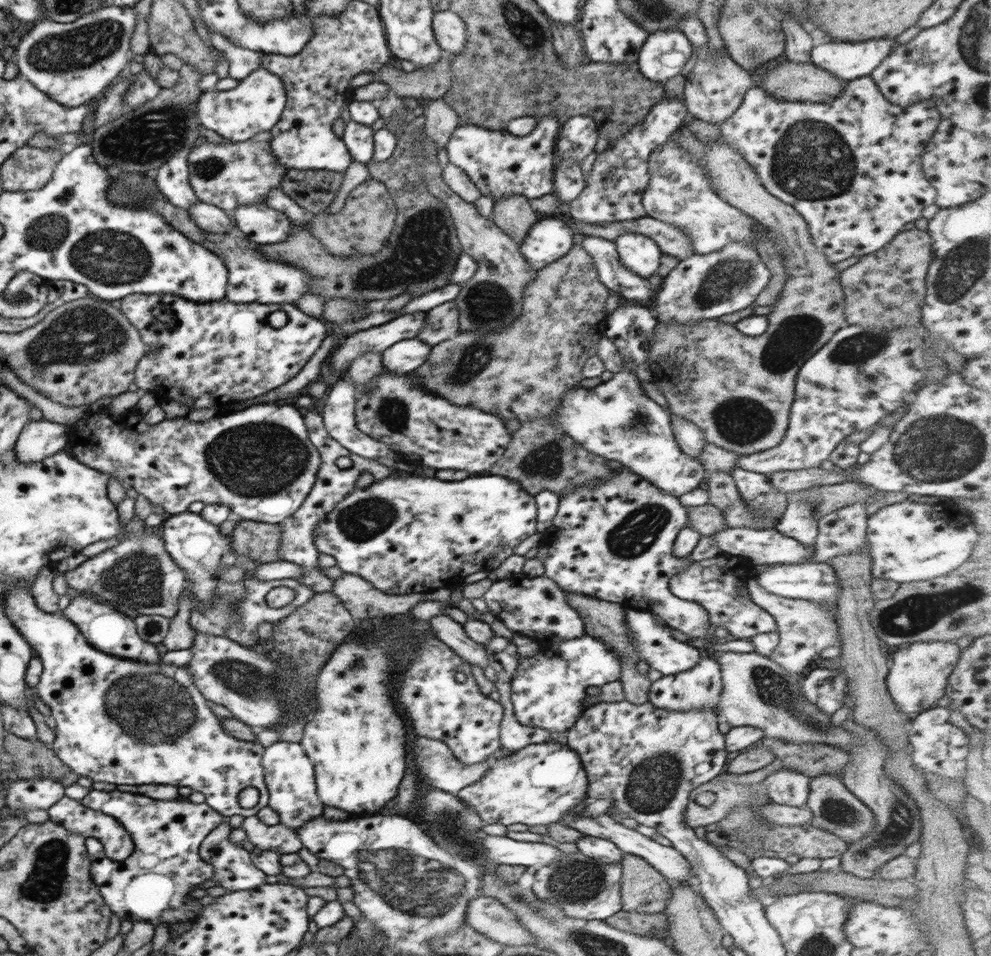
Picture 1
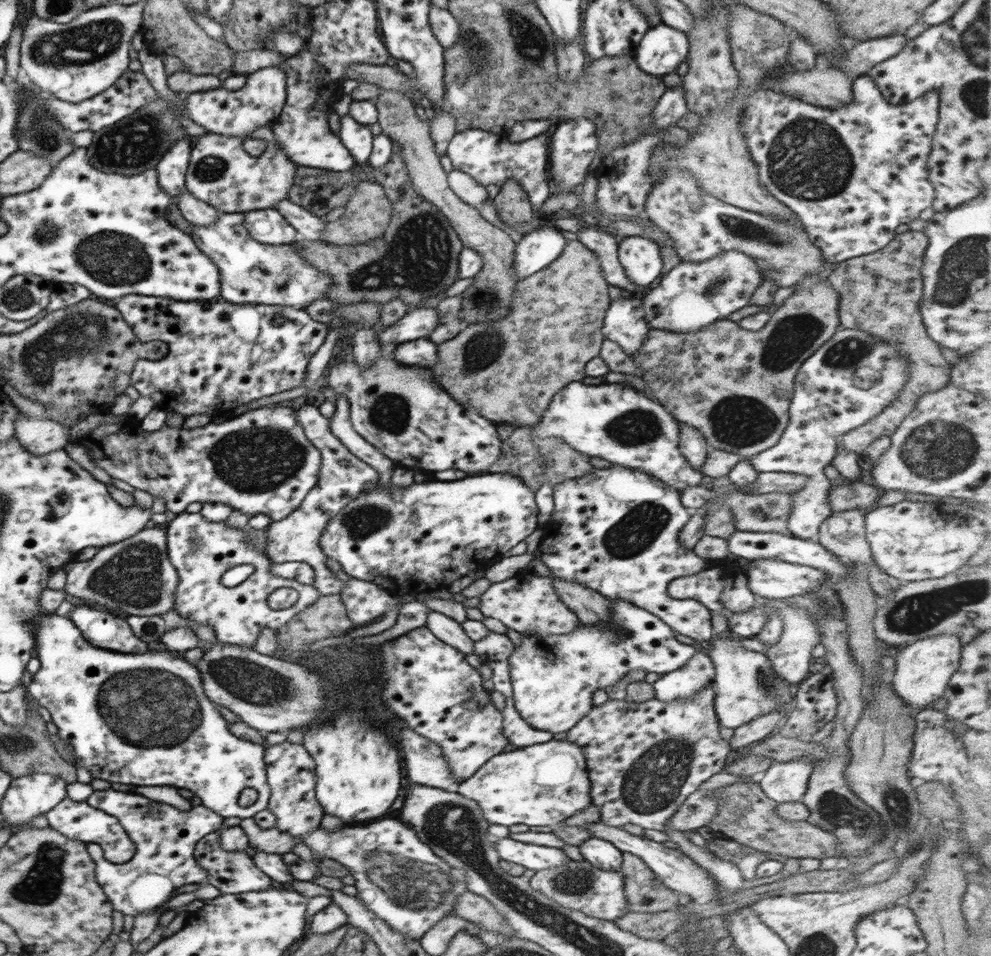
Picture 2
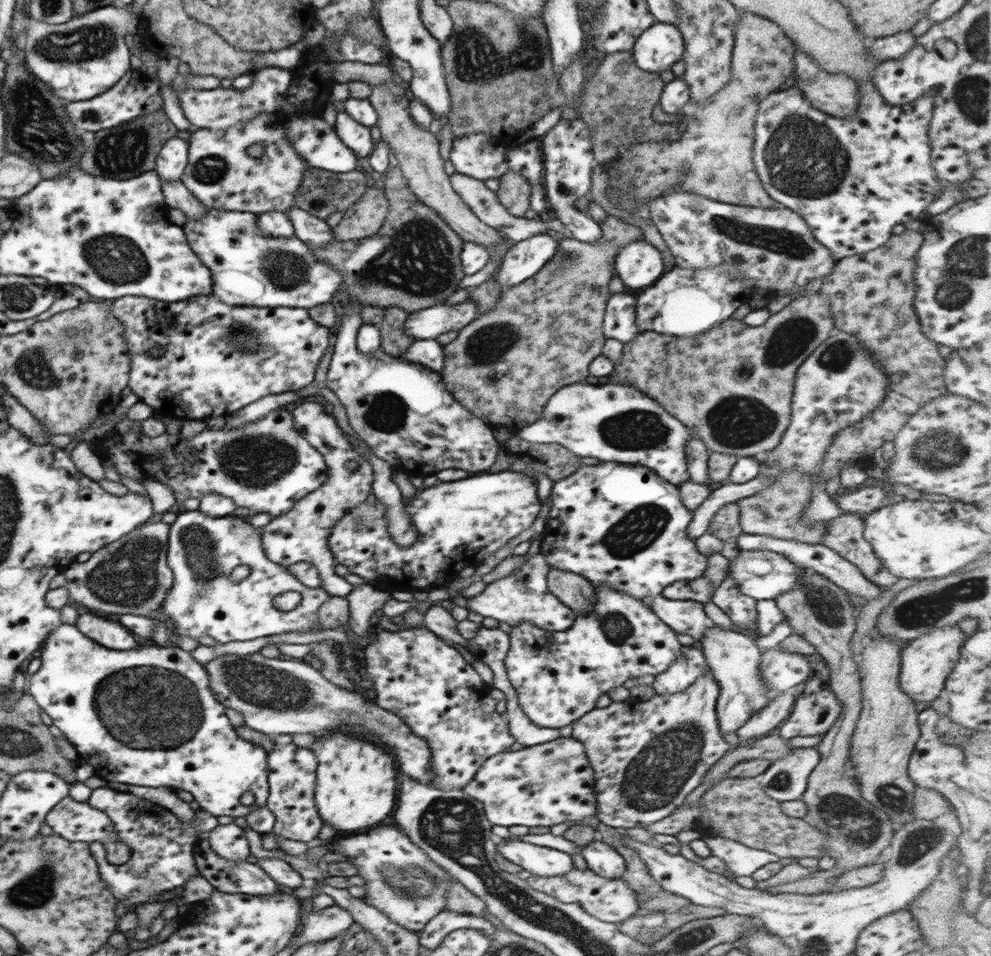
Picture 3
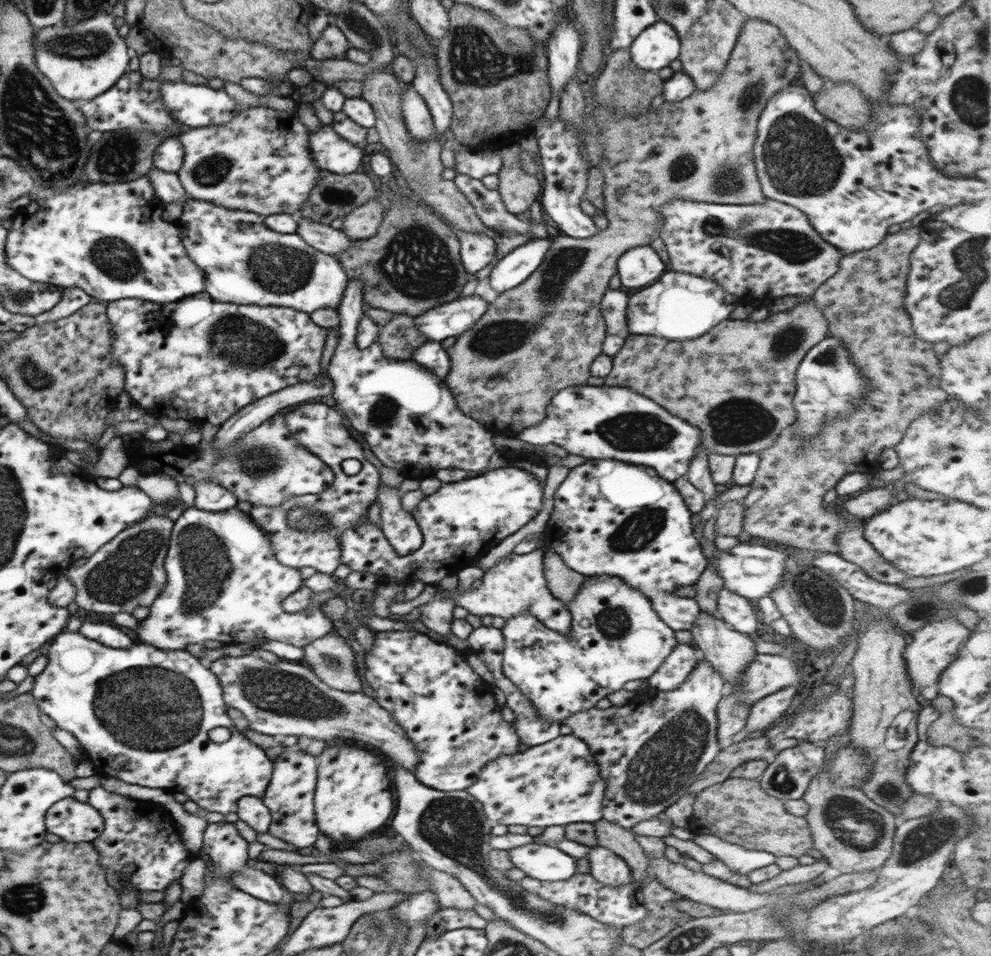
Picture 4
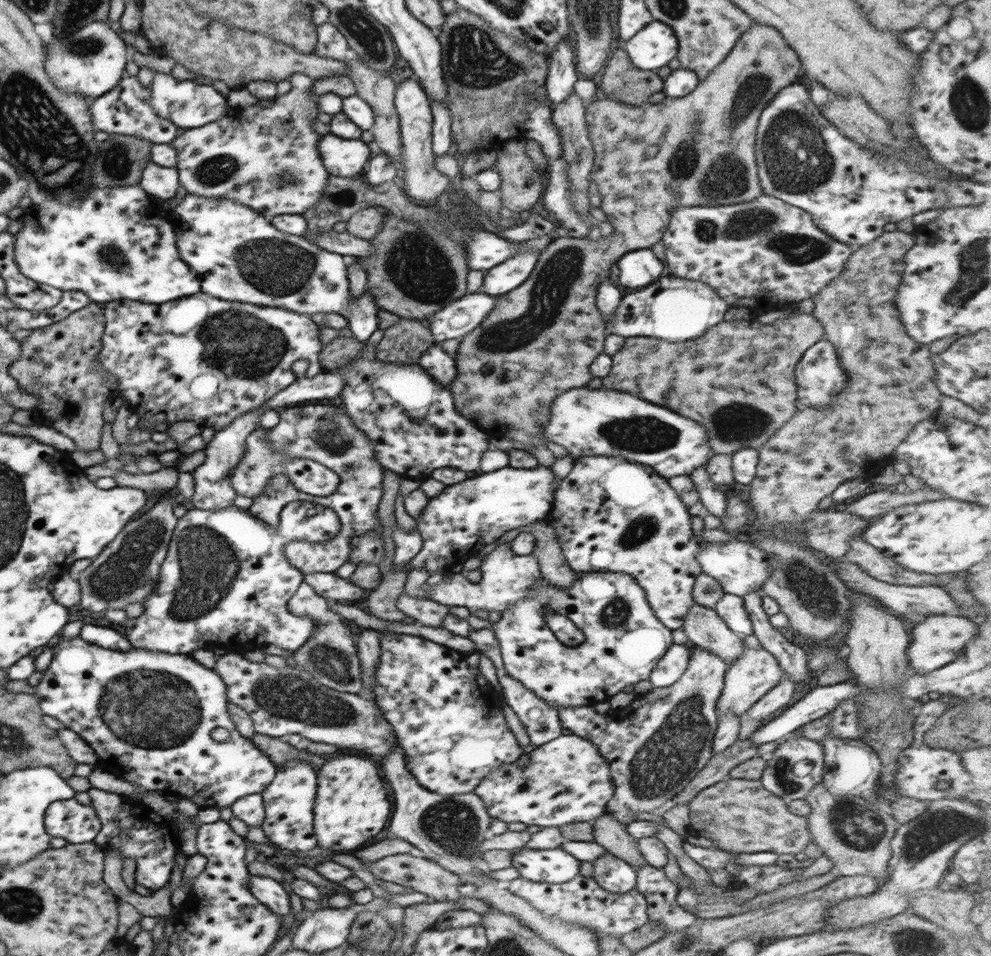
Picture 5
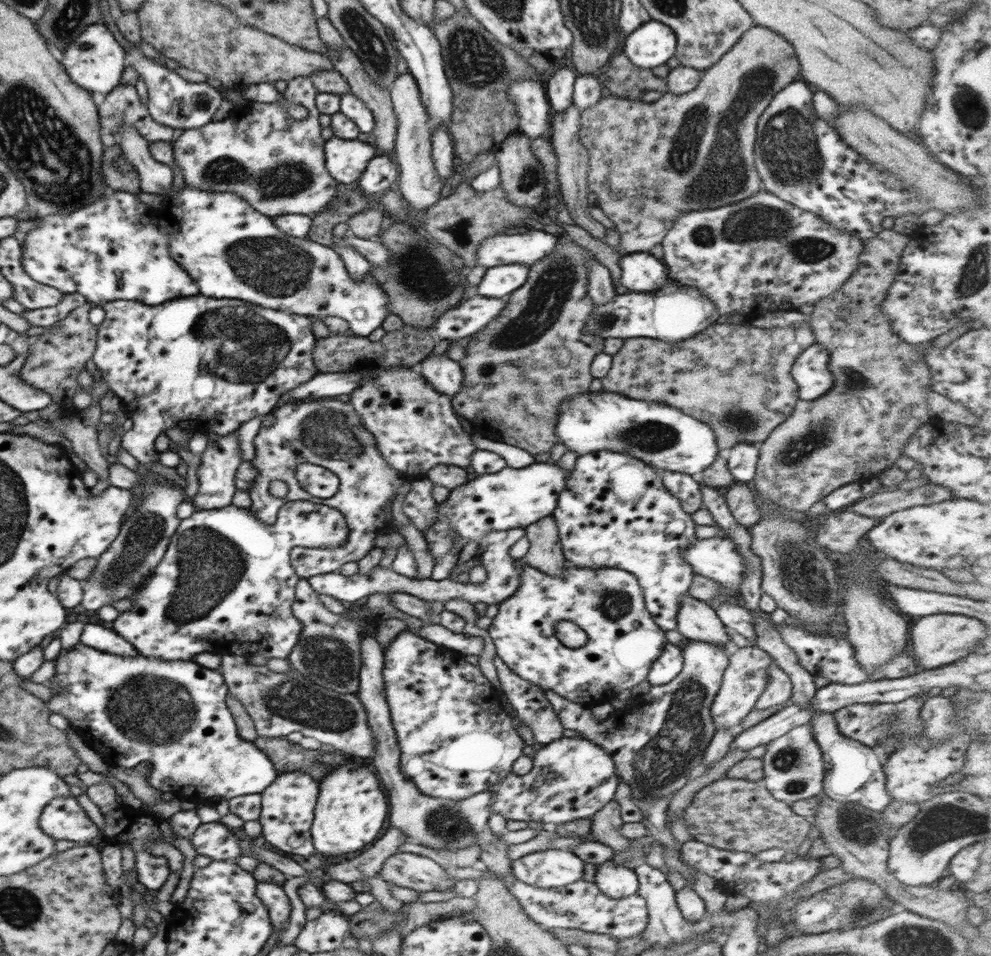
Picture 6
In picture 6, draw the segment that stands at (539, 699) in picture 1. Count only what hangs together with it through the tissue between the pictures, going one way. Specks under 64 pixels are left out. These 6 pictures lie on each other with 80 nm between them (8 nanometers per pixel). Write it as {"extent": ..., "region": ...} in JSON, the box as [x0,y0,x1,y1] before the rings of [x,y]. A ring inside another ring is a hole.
{"extent":[488,562,668,710],"region":[[[567,562],[562,576],[550,576],[528,565],[525,566],[524,571],[521,572],[520,582],[518,590],[510,596],[510,598],[507,598],[503,603],[499,604],[499,611],[488,628],[488,634],[490,634],[496,646],[497,655],[508,665],[508,668],[511,668],[520,678],[530,683],[537,684],[544,692],[554,691],[556,696],[562,696],[564,700],[580,704],[590,710],[594,706],[611,703],[622,690],[634,688],[634,686],[647,679],[647,674],[649,673],[652,663],[663,653],[664,645],[668,643],[664,635],[665,631],[654,622],[651,613],[648,612],[648,609],[645,607],[645,593],[639,585],[638,579],[631,572],[618,568],[576,568],[576,566],[572,566]],[[566,620],[577,624],[586,632],[587,641],[584,646],[571,649],[564,646],[558,640],[558,637],[555,635],[556,623]]]}

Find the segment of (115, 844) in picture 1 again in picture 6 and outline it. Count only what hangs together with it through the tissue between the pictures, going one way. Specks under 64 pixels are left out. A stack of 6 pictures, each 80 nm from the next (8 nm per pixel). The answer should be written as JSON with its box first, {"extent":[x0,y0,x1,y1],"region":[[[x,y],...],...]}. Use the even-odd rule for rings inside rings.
{"extent":[38,795,100,844],"region":[[[73,795],[56,796],[44,806],[40,813],[38,824],[40,830],[56,840],[73,840],[81,844],[88,844],[91,840],[98,840],[100,830],[91,821],[86,811],[80,806],[78,799]]]}

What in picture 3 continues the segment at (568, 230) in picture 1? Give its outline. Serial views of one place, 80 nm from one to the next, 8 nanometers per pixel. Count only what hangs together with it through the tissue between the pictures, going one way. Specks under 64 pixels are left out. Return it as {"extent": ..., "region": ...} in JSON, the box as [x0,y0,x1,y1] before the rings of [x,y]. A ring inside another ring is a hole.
{"extent":[495,232,558,288],"region":[[[546,232],[512,245],[496,270],[495,281],[509,288],[531,278],[554,256],[558,243]]]}

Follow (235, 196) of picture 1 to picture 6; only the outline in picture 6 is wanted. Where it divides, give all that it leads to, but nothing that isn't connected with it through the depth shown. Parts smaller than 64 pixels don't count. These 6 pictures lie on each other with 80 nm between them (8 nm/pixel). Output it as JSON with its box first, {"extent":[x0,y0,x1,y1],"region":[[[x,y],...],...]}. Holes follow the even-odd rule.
{"extent":[173,77,339,218],"region":[[[296,77],[287,83],[283,93],[285,104],[248,102],[235,115],[221,121],[210,121],[200,128],[183,129],[173,144],[173,153],[175,162],[183,172],[185,184],[205,191],[236,193],[260,215],[270,218],[288,214],[312,216],[326,210],[337,196],[339,182],[332,178],[325,165],[325,140],[321,135],[323,128],[318,123],[320,111],[315,105],[318,92],[309,77]],[[292,103],[306,109],[307,115],[302,120],[286,116],[283,106]]]}

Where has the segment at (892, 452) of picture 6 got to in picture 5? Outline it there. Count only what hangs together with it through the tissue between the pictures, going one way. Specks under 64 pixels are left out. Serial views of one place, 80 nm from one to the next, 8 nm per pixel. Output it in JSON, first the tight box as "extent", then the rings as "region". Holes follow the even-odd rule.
{"extent":[748,231,942,559],"region":[[[884,231],[867,246],[856,248],[849,256],[843,274],[813,296],[813,316],[823,326],[823,338],[829,340],[836,349],[836,356],[839,356],[849,382],[844,387],[843,394],[836,395],[833,405],[827,409],[813,409],[798,404],[796,414],[759,451],[758,469],[750,485],[748,500],[758,524],[754,523],[754,528],[750,524],[750,530],[762,531],[767,526],[776,524],[780,514],[782,518],[790,518],[794,514],[798,522],[802,522],[800,532],[796,534],[802,536],[804,546],[827,558],[844,559],[851,540],[868,528],[871,520],[846,510],[819,510],[818,503],[850,479],[870,479],[874,474],[885,470],[896,448],[910,435],[912,429],[939,411],[939,398],[942,394],[935,385],[936,371],[931,361],[929,345],[916,342],[904,332],[895,307],[897,288],[905,267],[905,254],[914,243],[914,231]]]}

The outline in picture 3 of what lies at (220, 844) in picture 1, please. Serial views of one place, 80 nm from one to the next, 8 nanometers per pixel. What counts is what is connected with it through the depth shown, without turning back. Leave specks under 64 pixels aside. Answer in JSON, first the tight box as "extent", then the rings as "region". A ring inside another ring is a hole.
{"extent":[193,835,279,896],"region":[[[206,835],[200,837],[193,848],[195,866],[199,873],[220,892],[228,894],[244,894],[253,896],[270,896],[279,892],[278,883],[258,864],[248,863],[245,860],[235,862],[219,857],[219,852],[210,848]]]}

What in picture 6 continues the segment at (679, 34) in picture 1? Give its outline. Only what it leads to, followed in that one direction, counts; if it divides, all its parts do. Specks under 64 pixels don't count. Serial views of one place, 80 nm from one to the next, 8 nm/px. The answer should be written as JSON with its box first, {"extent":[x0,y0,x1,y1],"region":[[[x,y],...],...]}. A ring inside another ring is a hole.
{"extent":[621,19,677,69],"region":[[[650,19],[624,38],[621,51],[642,69],[653,69],[666,64],[675,55],[677,38],[674,31]]]}

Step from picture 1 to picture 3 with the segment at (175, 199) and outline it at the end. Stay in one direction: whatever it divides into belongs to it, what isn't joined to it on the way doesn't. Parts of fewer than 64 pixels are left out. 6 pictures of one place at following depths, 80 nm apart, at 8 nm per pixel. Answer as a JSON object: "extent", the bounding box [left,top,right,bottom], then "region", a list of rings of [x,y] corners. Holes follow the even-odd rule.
{"extent":[155,137,188,180],"region":[[[179,137],[164,143],[155,160],[155,171],[161,180],[180,180],[188,162],[188,149],[187,141]]]}

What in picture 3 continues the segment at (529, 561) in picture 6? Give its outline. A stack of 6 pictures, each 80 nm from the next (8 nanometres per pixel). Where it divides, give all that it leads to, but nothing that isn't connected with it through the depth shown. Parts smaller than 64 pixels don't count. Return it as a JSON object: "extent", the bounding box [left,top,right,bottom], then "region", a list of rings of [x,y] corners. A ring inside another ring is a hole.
{"extent":[547,570,595,615],"region":[[[551,570],[547,574],[549,591],[578,615],[592,610],[595,589],[588,579],[566,570]]]}

